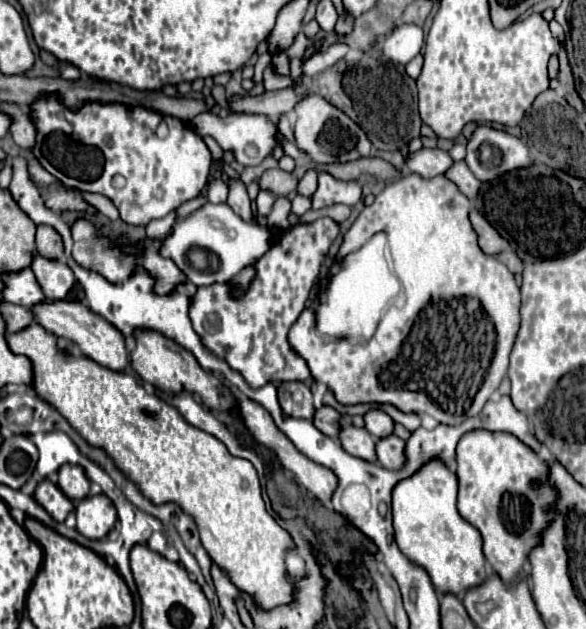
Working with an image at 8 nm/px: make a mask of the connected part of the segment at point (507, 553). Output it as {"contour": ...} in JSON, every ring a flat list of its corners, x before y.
{"contour":[[490,430,466,432,456,446,456,464,460,482,458,512,478,528,484,540,486,560,494,572,510,584,520,576,528,552,538,544,538,534,548,526,548,520,552,520,552,500,556,500,556,492,546,484,538,490,530,488,532,480,546,480,548,464,526,444,520,444,516,436]]}

